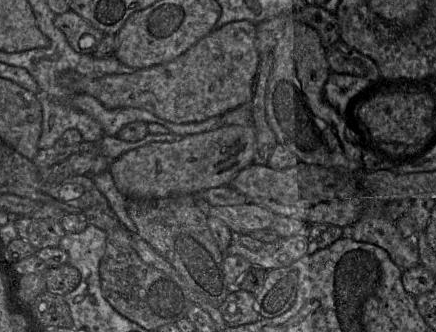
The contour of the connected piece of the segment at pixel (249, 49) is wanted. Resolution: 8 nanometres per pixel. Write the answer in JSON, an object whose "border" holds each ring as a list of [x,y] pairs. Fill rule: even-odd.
{"border":[[[247,20],[229,22],[182,53],[177,58],[130,74],[87,77],[67,72],[60,85],[72,94],[88,94],[108,109],[139,108],[174,124],[202,122],[241,105],[249,105],[259,63],[255,47],[256,25]]]}

